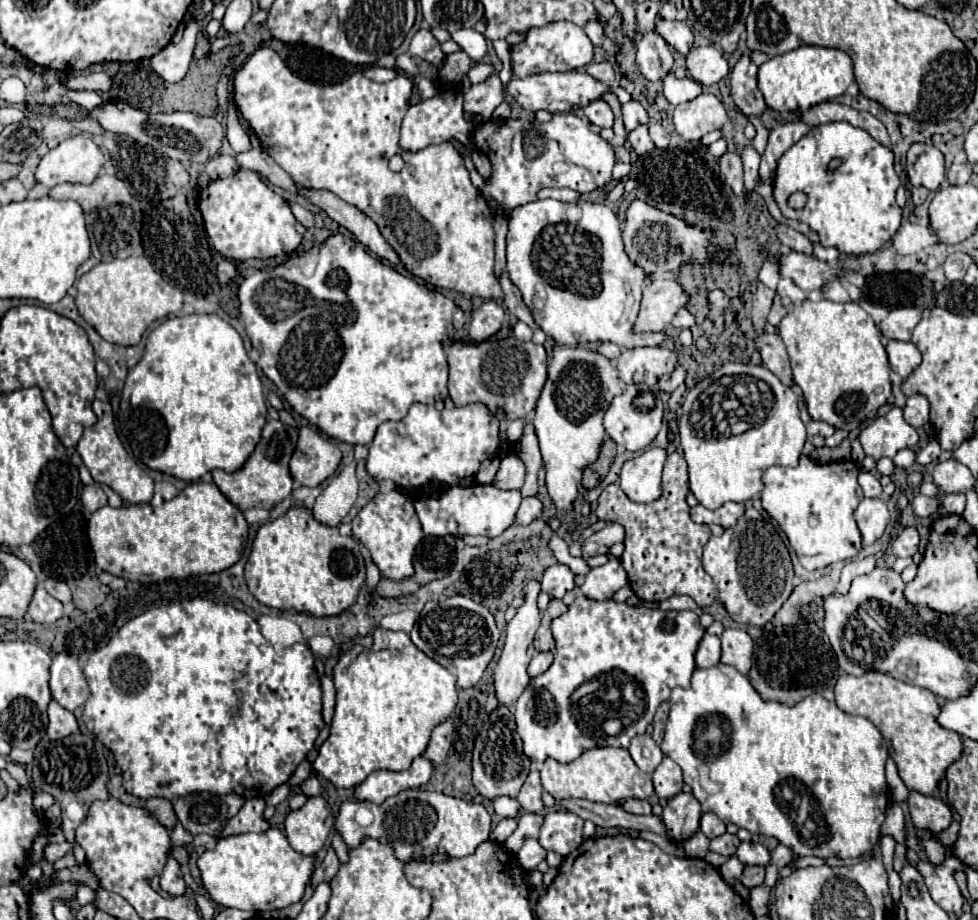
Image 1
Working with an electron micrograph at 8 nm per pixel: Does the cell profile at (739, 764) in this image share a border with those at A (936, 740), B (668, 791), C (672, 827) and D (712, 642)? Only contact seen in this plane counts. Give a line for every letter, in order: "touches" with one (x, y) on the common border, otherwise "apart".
A: touches (869, 720)
B: touches (678, 765)
C: touches (698, 801)
D: touches (708, 667)

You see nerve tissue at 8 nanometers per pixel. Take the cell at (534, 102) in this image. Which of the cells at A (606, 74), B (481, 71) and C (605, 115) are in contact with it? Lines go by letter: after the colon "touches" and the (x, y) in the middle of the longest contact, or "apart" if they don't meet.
A: touches (597, 79)
B: apart
C: touches (591, 102)

